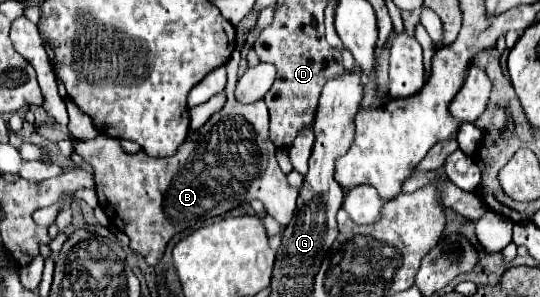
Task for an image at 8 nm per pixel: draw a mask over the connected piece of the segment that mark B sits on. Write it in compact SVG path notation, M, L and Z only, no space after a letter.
M235 50L225 65L227 103L223 105L223 109L217 111L215 115L211 115L211 119L201 129L191 131L187 137L191 141L185 141L173 157L149 157L145 151L129 155L119 145L119 139L113 139L107 135L97 135L95 139L77 141L73 145L75 153L79 153L95 171L95 187L97 187L97 197L99 197L101 209L107 213L111 223L131 239L129 247L135 253L143 255L149 265L159 263L159 259L165 251L165 245L169 243L169 239L173 235L177 235L185 229L203 227L203 225L215 221L219 215L225 215L231 209L243 205L245 201L251 203L253 199L259 199L265 205L267 215L277 219L281 225L287 225L291 221L291 215L295 211L297 189L291 189L287 185L287 179L275 161L275 145L269 139L267 105L263 101L245 105L235 99L235 85L238 82L240 60L241 54Z

